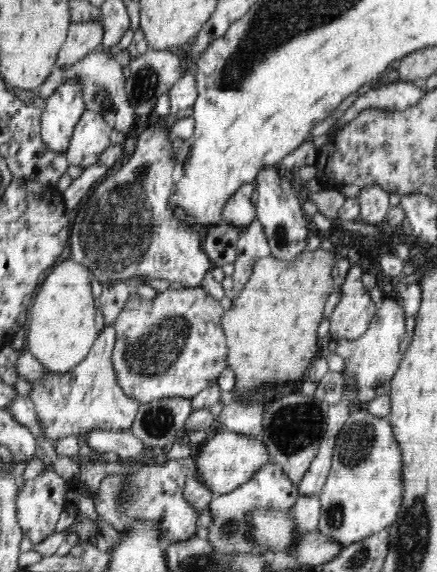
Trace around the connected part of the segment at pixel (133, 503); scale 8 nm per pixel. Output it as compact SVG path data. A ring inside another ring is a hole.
M194 457L146 463L132 474L109 475L101 480L99 492L94 500L95 511L101 518L113 525L117 532L126 533L135 519L151 520L161 527L161 542L169 543L187 540L193 535L203 535L212 521L208 508L197 512L187 504L183 496L186 478L194 466Z

